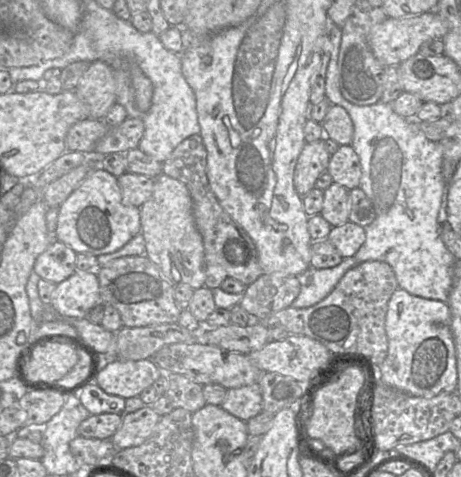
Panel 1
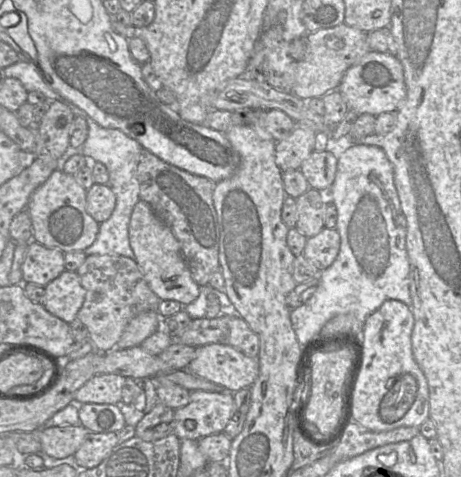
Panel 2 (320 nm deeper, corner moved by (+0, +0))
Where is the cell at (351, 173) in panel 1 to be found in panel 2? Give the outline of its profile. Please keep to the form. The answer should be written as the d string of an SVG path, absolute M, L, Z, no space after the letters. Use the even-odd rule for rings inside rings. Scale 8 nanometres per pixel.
M328 150L315 152L302 163L299 170L311 188L328 192L334 182L338 158Z

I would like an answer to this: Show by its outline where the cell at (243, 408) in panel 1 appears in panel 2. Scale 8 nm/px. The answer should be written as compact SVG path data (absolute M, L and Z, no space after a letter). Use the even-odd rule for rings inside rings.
M190 391L190 400L186 406L174 411L175 434L180 440L198 439L223 432L234 412L233 393L218 393L211 391Z

